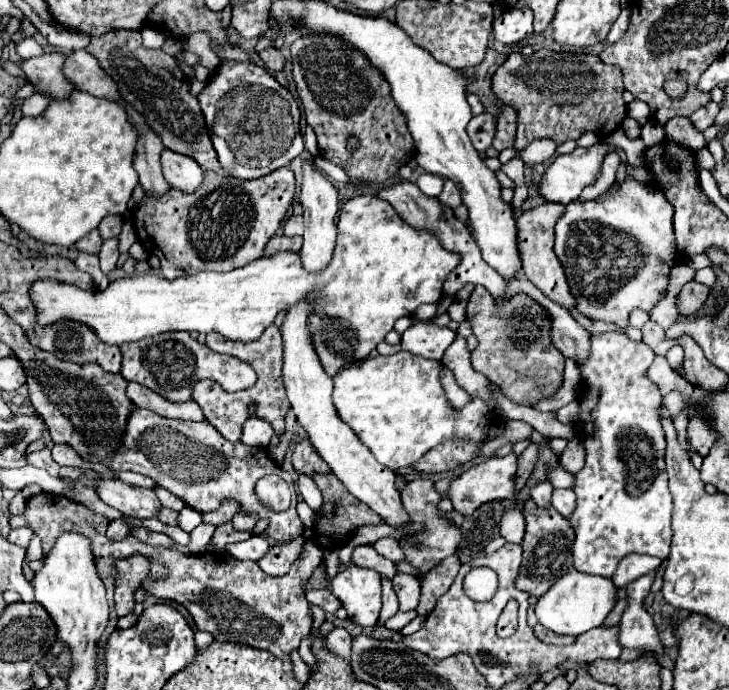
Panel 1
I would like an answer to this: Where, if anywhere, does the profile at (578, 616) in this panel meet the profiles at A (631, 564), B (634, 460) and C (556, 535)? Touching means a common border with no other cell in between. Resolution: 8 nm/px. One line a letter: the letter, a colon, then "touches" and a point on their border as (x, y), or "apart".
A: touches (614, 584)
B: touches (591, 574)
C: touches (556, 581)

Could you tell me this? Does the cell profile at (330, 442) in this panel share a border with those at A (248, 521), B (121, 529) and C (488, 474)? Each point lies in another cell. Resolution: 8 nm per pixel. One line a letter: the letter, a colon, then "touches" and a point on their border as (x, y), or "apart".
A: apart
B: apart
C: apart

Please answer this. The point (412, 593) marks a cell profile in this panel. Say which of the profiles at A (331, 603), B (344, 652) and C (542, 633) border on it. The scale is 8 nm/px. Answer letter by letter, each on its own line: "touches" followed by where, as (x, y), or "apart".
A: apart
B: apart
C: apart

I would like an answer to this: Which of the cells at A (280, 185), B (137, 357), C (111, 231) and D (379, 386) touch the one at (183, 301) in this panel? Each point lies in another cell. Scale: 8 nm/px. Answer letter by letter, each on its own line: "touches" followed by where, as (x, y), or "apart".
A: touches (208, 270)
B: touches (155, 335)
C: apart
D: touches (350, 364)

